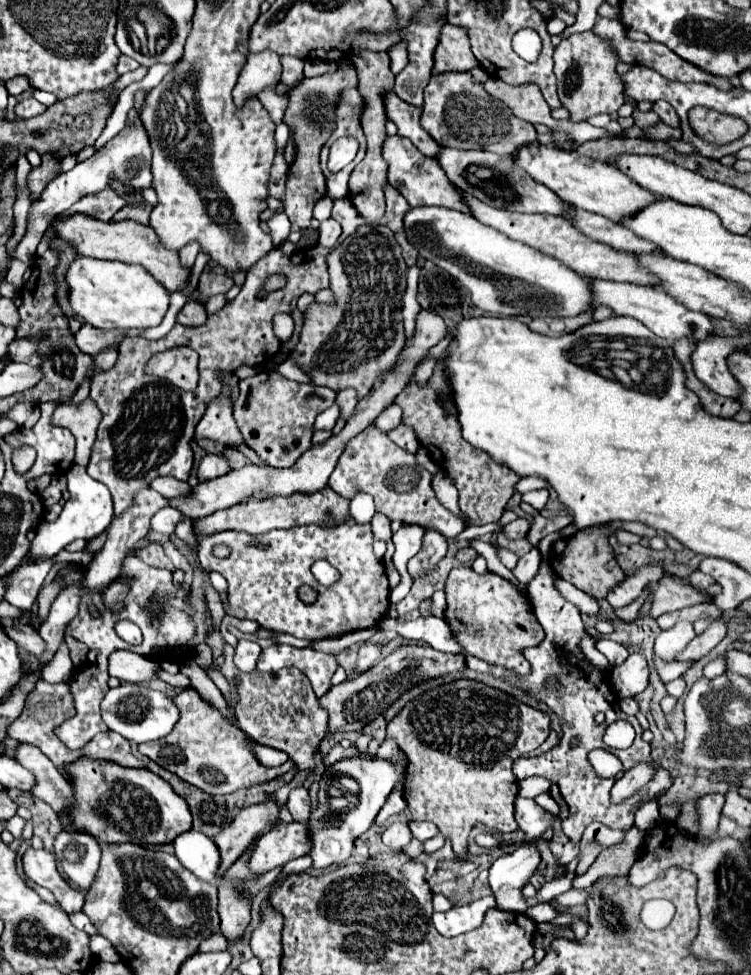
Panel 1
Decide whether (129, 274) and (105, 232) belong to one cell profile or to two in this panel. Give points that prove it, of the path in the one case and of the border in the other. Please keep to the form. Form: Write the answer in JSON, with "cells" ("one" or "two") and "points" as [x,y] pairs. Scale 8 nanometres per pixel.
{"cells":"two","points":[[80,256],[106,261],[121,261],[122,263],[142,266],[171,294]]}

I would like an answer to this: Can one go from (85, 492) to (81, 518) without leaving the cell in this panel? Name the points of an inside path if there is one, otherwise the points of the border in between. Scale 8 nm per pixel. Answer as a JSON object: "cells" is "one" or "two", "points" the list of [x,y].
{"cells":"one","points":[[85,505]]}

